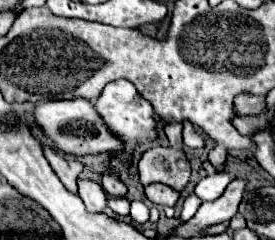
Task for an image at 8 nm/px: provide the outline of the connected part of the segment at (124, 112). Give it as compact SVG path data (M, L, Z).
M114 80L112 84L104 86L102 94L96 100L92 100L92 104L94 104L96 112L102 116L102 120L106 122L108 130L122 142L122 150L112 154L112 158L108 162L108 170L118 170L118 166L114 162L118 162L122 168L128 170L134 162L134 148L140 144L158 140L156 120L152 118L152 114L154 114L152 104L148 100L144 100L144 96L140 96L136 86L132 86L132 82L128 82L128 80Z

